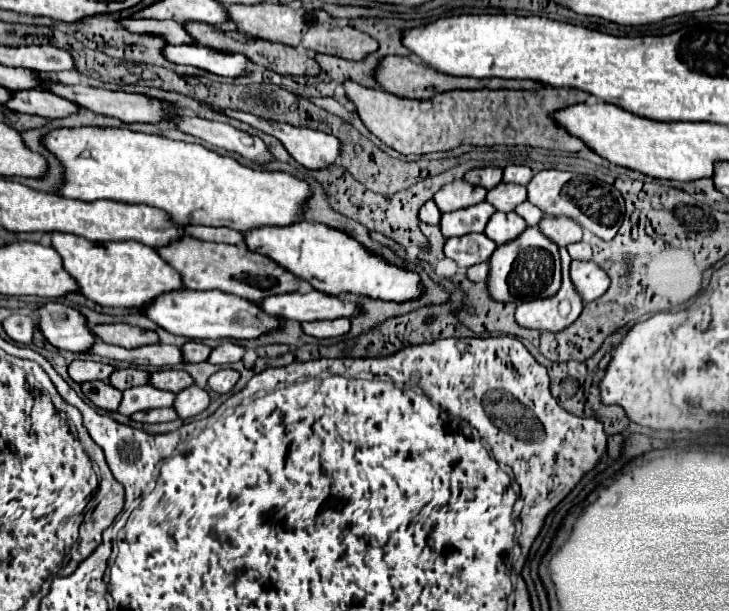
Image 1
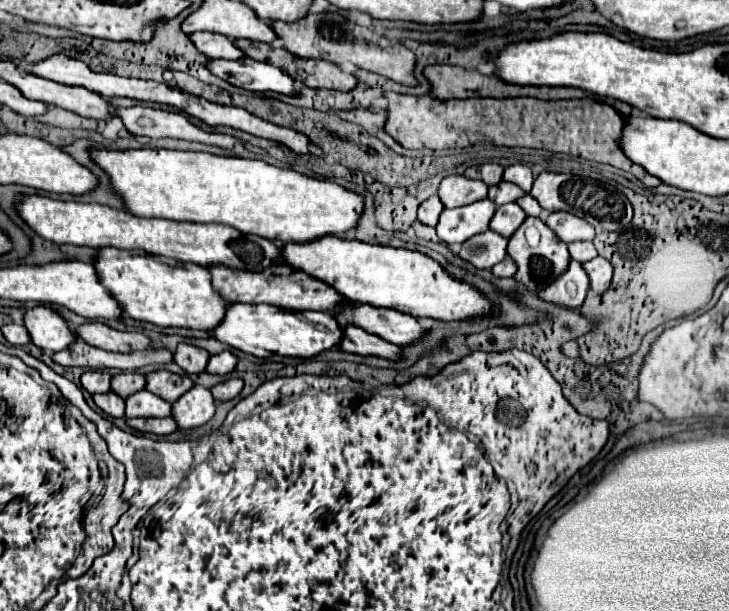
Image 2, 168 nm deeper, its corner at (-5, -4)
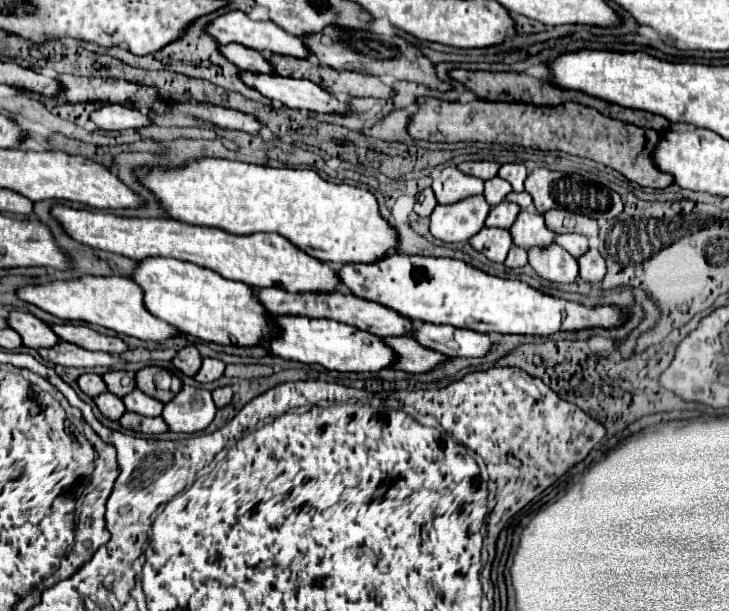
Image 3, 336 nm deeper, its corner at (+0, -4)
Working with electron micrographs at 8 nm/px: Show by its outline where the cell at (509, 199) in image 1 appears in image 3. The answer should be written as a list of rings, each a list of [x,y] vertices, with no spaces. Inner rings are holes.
[[[500,176],[484,182],[484,196],[490,202],[490,206],[498,206],[506,198],[508,192],[512,192],[512,186],[506,180],[502,180]]]

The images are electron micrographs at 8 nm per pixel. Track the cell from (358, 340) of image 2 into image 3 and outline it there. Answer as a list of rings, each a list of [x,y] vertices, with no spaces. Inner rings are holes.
[[[388,338],[388,342],[392,342],[392,346],[396,346],[396,350],[400,350],[400,358],[404,358],[404,362],[400,362],[400,366],[396,366],[396,370],[406,370],[412,374],[414,372],[432,372],[442,362],[448,360],[448,356],[444,356],[442,352],[426,348],[420,342],[416,342],[414,338]]]

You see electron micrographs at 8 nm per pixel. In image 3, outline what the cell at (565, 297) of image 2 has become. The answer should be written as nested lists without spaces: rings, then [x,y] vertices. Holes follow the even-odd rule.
[[[556,242],[550,246],[534,246],[528,250],[530,266],[538,272],[540,278],[552,282],[574,282],[578,276],[578,262]]]

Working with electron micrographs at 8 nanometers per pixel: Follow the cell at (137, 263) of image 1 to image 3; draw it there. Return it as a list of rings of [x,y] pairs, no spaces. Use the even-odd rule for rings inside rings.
[[[146,258],[140,262],[140,270],[136,270],[132,280],[144,286],[144,304],[156,318],[164,318],[172,322],[172,326],[180,326],[184,334],[204,342],[222,346],[260,346],[282,332],[252,286],[228,280],[210,268],[174,258]]]

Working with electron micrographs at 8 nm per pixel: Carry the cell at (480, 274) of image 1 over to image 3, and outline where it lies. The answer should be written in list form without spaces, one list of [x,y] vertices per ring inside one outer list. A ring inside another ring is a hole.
[[[512,246],[510,252],[508,252],[508,258],[506,258],[506,266],[510,266],[510,268],[520,268],[520,266],[524,266],[526,262],[528,262],[526,250],[520,248],[520,246]]]

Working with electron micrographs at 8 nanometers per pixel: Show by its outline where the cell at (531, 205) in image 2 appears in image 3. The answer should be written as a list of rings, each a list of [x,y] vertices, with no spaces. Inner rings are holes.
[[[510,192],[510,194],[506,196],[506,200],[518,204],[520,208],[528,208],[528,206],[532,204],[532,198],[530,198],[528,192]]]

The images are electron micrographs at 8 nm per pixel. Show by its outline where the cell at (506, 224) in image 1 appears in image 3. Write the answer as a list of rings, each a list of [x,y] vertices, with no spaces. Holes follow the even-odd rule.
[[[500,202],[496,208],[490,210],[488,218],[486,218],[486,226],[494,226],[494,228],[510,228],[516,220],[520,212],[520,206],[510,204],[510,202]]]

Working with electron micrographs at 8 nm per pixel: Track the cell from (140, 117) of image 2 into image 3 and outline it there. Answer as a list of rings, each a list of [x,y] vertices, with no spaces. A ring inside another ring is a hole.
[[[104,104],[98,110],[90,114],[90,120],[100,130],[130,130],[130,128],[142,128],[148,126],[150,120],[140,110],[132,110],[132,106],[116,106],[116,104]]]

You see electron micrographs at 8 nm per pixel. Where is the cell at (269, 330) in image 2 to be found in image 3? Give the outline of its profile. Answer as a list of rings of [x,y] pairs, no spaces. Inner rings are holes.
[[[276,316],[276,324],[282,328],[282,336],[272,338],[272,342],[264,342],[262,346],[280,358],[306,364],[322,364],[324,368],[338,372],[380,372],[384,368],[392,368],[392,364],[398,362],[398,354],[380,336],[336,320]]]

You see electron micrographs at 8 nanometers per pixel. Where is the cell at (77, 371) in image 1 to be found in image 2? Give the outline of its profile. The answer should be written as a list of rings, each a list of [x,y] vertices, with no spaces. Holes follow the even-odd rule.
[[[87,370],[81,376],[81,384],[89,394],[97,392],[109,392],[111,390],[111,374],[109,372],[97,372],[97,370]]]

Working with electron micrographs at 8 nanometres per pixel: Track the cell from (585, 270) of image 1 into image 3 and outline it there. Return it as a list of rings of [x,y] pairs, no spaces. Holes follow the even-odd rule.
[[[590,248],[582,256],[578,256],[578,268],[580,268],[580,278],[586,282],[602,282],[606,274],[604,258],[596,248]]]

